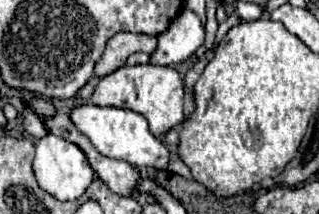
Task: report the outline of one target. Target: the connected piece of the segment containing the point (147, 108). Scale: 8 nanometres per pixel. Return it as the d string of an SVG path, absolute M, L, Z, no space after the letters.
M143 64L143 66L121 66L113 74L105 76L99 80L95 94L91 98L93 104L97 106L117 106L117 108L129 108L133 112L139 112L147 118L149 130L155 138L163 140L163 136L181 124L185 120L183 112L183 80L177 74L175 68L171 66L153 66L153 64Z

